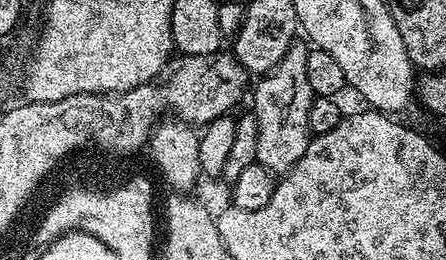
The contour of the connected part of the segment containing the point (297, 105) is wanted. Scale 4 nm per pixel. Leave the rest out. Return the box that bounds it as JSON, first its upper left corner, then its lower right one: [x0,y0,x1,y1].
[251,43,314,174]

